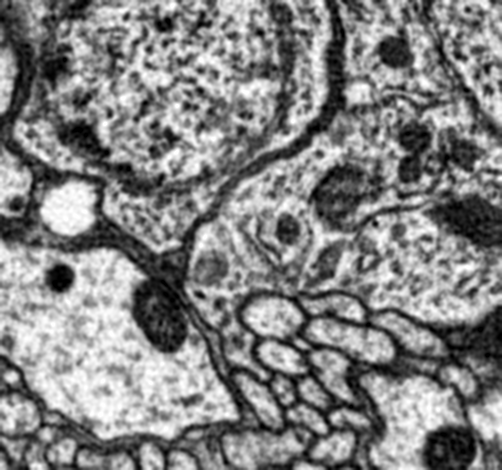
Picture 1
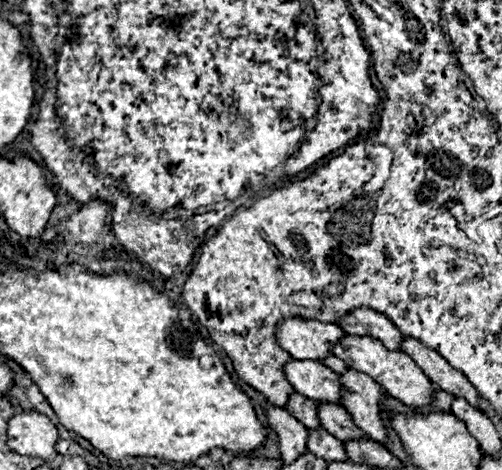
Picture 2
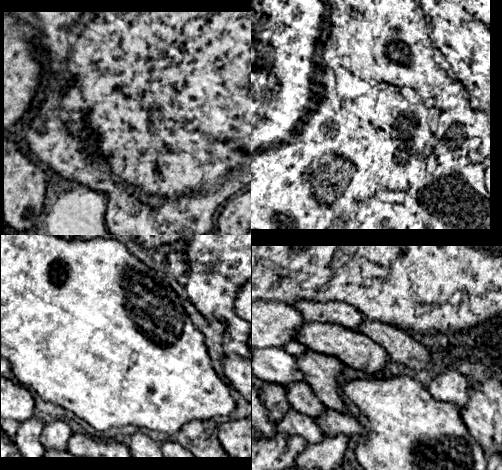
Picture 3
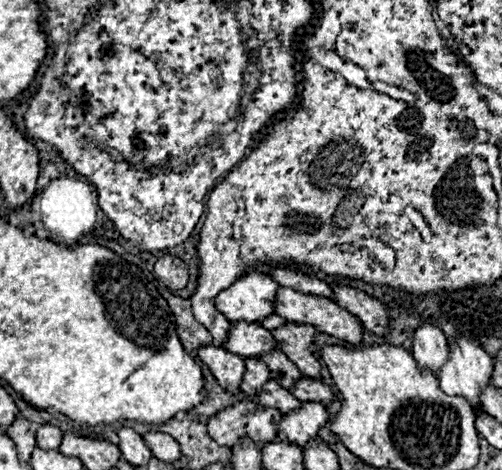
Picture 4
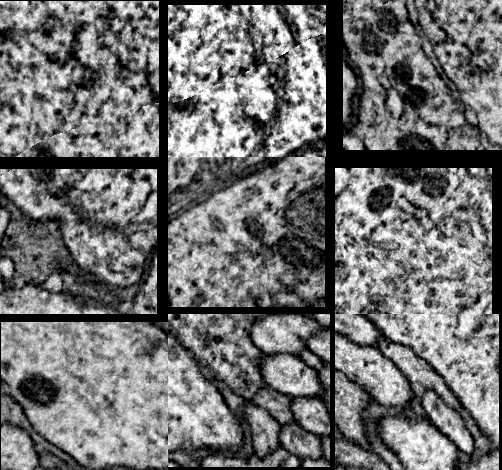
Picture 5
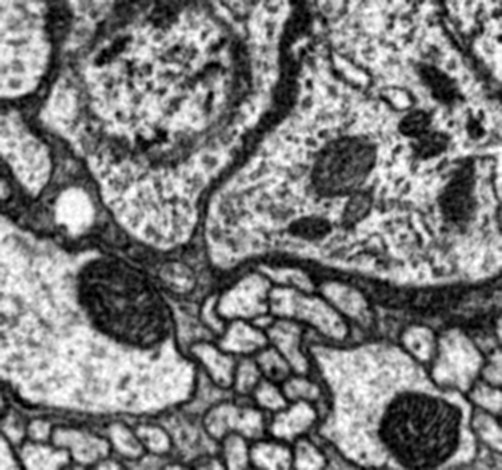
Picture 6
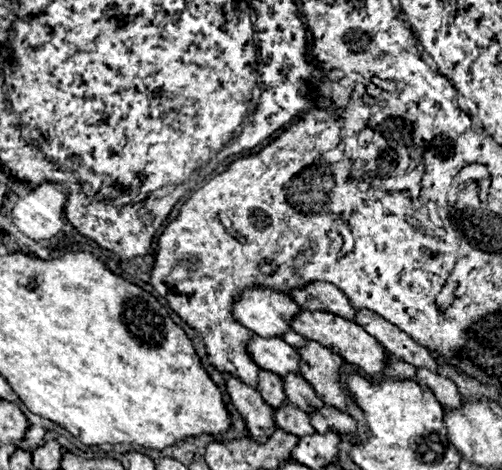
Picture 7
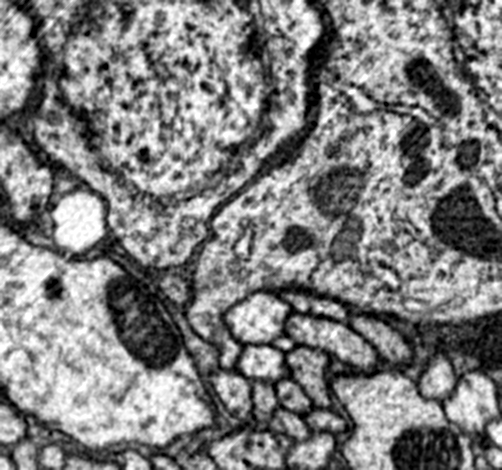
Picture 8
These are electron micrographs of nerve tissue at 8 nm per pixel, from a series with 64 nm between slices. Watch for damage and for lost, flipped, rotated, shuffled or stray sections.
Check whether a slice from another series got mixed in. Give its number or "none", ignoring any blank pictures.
none

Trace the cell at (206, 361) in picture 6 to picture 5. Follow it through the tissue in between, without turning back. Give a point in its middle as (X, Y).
(264, 428)

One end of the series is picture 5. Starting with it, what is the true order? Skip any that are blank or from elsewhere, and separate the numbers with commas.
5, 2, 7, 1, 3, 8, 4, 6

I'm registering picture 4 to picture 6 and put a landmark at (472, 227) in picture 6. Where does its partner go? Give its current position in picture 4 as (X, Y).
(470, 221)

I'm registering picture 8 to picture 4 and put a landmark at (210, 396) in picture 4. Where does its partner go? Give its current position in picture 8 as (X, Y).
(209, 415)

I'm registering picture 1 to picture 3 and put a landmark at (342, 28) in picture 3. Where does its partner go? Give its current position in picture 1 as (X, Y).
(347, 31)

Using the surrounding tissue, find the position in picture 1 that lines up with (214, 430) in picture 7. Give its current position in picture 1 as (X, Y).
(233, 426)

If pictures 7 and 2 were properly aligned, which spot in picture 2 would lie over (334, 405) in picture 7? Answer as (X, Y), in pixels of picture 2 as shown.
(362, 429)

